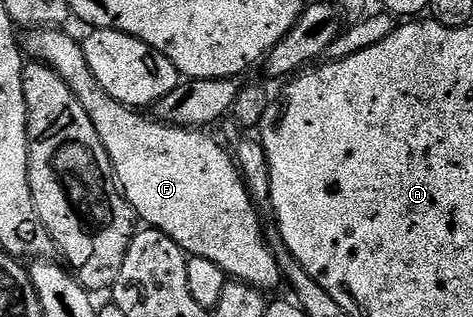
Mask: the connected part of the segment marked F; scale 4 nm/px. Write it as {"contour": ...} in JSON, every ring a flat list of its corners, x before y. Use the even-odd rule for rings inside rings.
{"contour":[[31,28,26,31,27,35,22,35,21,49,28,59,36,62,42,62,44,66,55,70,57,76,61,76,61,80,65,80,65,84,69,84,69,88,73,92,73,96,81,104,81,108,85,108,85,116,89,116,89,120,93,120,93,124,97,128,97,136,101,136,105,152,111,161,111,167,115,169,115,181,119,183,119,189,123,192,123,197,131,207,135,209,138,221,146,224,150,229,159,230,165,236,172,238,175,243,183,249,183,253,201,260,213,260,213,264,217,264,217,268,221,268,227,273,228,279,236,282,247,282,251,286,258,286,264,292,271,292,278,282,281,282,281,273,278,260,275,258,275,251,271,246,267,247,267,242,263,239,263,222,259,219,261,213,260,207,254,204,251,200,249,191,246,190,246,185,243,182,243,177,239,172,239,167,236,166,236,160,215,138,210,138,210,133,204,132,199,128,188,128,186,126,171,126,167,122,160,122,154,117,148,116,146,113,136,112,132,107,121,104,117,100,113,100,109,96,109,92,105,92,105,88,101,88,101,84,97,84,97,76,93,76,93,68,89,68,89,60,85,60,85,52,82,45,78,41,67,35,68,31,63,28]]}

